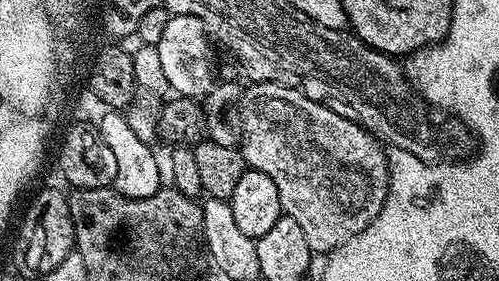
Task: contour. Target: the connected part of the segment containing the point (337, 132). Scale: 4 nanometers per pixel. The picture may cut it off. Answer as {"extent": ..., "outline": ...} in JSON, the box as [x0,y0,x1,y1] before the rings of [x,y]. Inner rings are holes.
{"extent":[237,82,389,253],"outline":[[[273,82],[244,87],[237,105],[237,123],[244,165],[261,174],[269,174],[269,178],[277,182],[283,215],[293,218],[293,222],[305,230],[305,242],[309,242],[312,253],[334,252],[349,242],[349,238],[361,234],[361,230],[368,228],[371,220],[381,214],[389,190],[387,152],[360,124],[341,118],[341,114],[313,102],[304,92]]]}

